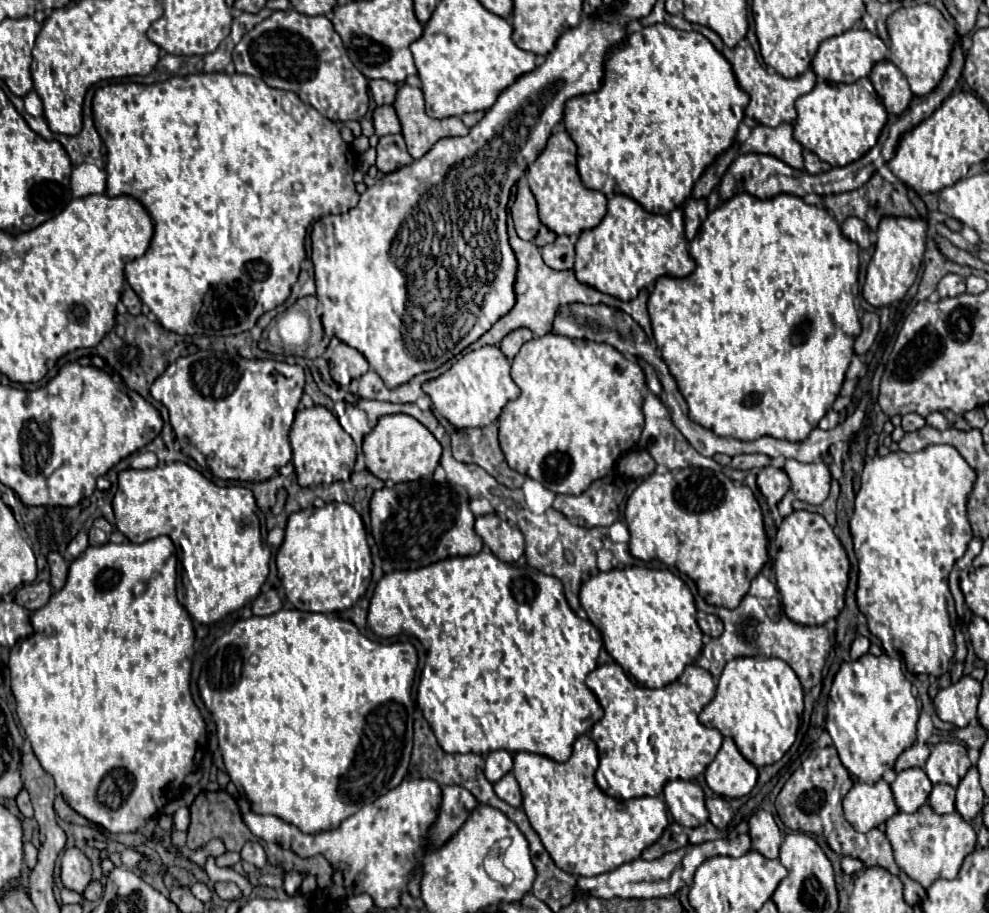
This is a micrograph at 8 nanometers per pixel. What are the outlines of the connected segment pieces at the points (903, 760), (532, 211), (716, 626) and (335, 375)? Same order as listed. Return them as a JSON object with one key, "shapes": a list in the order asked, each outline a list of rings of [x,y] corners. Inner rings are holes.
{"shapes":[[[[920,743],[912,745],[910,749],[906,749],[906,751],[898,757],[894,771],[896,771],[896,773],[900,773],[900,771],[910,769],[910,767],[922,767],[922,765],[924,765],[924,761],[928,759],[928,753],[930,753],[928,745],[920,745]]],[[[524,181],[518,183],[516,201],[512,205],[512,219],[514,219],[514,225],[516,225],[518,237],[524,239],[524,241],[534,241],[542,223],[540,223],[540,217],[538,217],[536,199],[534,199],[530,187]]],[[[702,611],[698,613],[698,625],[700,625],[702,633],[708,637],[720,637],[720,633],[724,631],[724,625],[716,615],[706,615]]],[[[340,343],[334,349],[334,355],[330,359],[330,375],[338,385],[348,387],[352,379],[360,379],[364,373],[368,373],[368,369],[370,369],[368,361],[356,349],[344,343]]]]}

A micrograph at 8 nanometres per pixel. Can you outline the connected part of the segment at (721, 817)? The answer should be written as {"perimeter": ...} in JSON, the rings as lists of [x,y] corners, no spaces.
{"perimeter":[[[714,797],[714,799],[706,799],[706,807],[710,811],[710,821],[718,827],[718,829],[726,829],[726,825],[730,823],[734,811],[732,807],[726,803],[726,799],[722,797]]]}

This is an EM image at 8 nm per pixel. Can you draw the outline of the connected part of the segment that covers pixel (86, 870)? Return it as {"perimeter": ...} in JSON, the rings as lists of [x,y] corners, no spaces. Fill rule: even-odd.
{"perimeter":[[[66,849],[62,857],[62,885],[70,891],[84,893],[88,883],[92,881],[92,865],[88,857],[80,849]]]}

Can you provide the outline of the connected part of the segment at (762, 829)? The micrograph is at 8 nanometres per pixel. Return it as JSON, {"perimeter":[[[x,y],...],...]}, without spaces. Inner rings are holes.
{"perimeter":[[[760,809],[752,815],[752,821],[748,821],[748,825],[752,825],[754,849],[768,859],[778,859],[780,845],[782,845],[782,833],[780,833],[772,813],[766,813]]]}

